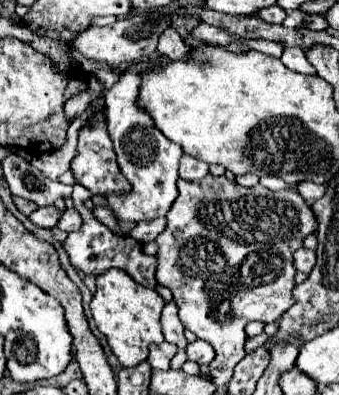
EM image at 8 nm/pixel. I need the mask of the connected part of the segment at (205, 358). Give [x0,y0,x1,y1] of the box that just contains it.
[187,339,215,365]

